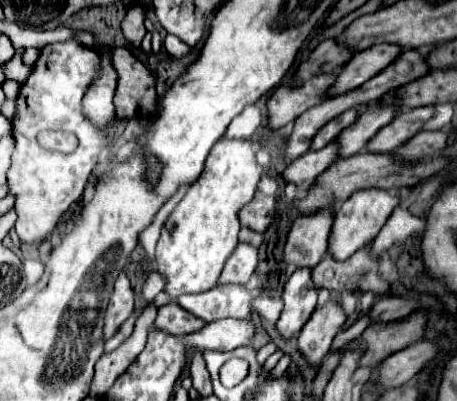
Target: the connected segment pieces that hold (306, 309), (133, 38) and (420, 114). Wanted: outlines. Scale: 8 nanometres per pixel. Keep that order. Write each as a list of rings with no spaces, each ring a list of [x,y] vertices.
[[[295,269],[283,289],[283,313],[277,321],[277,329],[285,339],[295,337],[311,317],[317,305],[317,285],[311,279],[311,269]]]
[[[135,3],[133,7],[129,7],[129,11],[121,23],[121,29],[123,29],[127,41],[131,41],[137,47],[139,47],[141,37],[147,33],[143,23],[145,23],[145,7],[141,3]]]
[[[433,105],[419,109],[405,109],[385,129],[381,129],[365,149],[375,153],[391,153],[395,151],[395,147],[401,147],[413,135],[417,135],[433,115],[435,115]]]

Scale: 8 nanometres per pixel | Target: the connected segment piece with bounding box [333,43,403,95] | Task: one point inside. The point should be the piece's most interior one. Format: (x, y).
(367, 63)

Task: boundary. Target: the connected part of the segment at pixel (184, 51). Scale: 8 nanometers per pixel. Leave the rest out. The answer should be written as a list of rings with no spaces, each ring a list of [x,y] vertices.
[[[167,35],[167,37],[165,37],[165,51],[167,51],[169,55],[173,55],[175,59],[183,59],[185,55],[189,55],[189,53],[191,53],[191,47],[189,47],[189,45],[185,45],[179,37]]]

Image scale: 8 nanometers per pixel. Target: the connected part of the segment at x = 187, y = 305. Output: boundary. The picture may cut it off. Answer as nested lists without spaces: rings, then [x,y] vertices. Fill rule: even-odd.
[[[227,283],[227,285],[217,285],[199,295],[181,295],[179,299],[169,297],[163,291],[155,297],[155,305],[161,307],[167,303],[177,303],[207,323],[225,319],[225,317],[247,319],[251,315],[251,301],[259,297],[261,293],[263,293],[261,285],[255,289],[249,289],[247,285]]]

